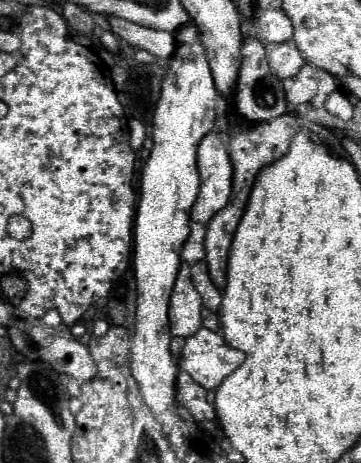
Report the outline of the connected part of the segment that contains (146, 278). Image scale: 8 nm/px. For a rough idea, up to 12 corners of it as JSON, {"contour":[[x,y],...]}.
{"contour":[[192,21],[174,35],[133,226],[130,367],[174,405],[168,303],[218,99]]}

